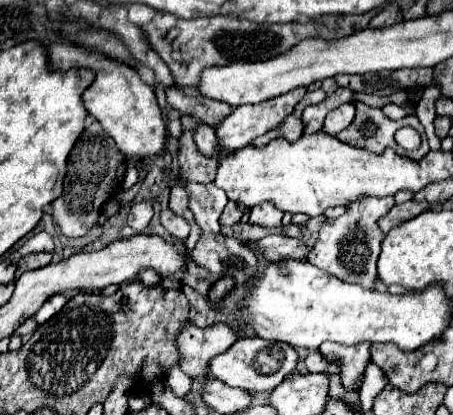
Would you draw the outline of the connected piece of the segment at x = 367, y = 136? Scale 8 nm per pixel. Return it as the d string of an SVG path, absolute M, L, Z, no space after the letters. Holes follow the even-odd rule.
M357 103L357 115L355 115L353 123L347 129L343 129L341 133L337 133L335 137L347 145L367 149L375 155L381 155L389 147L397 155L409 157L413 161L423 159L430 151L427 137L425 137L425 129L415 115L403 117L399 121L391 121L389 117L385 117L383 109L375 109L375 107L369 107L365 103ZM405 125L415 127L421 135L421 147L415 151L404 151L393 139L395 131L405 127Z

